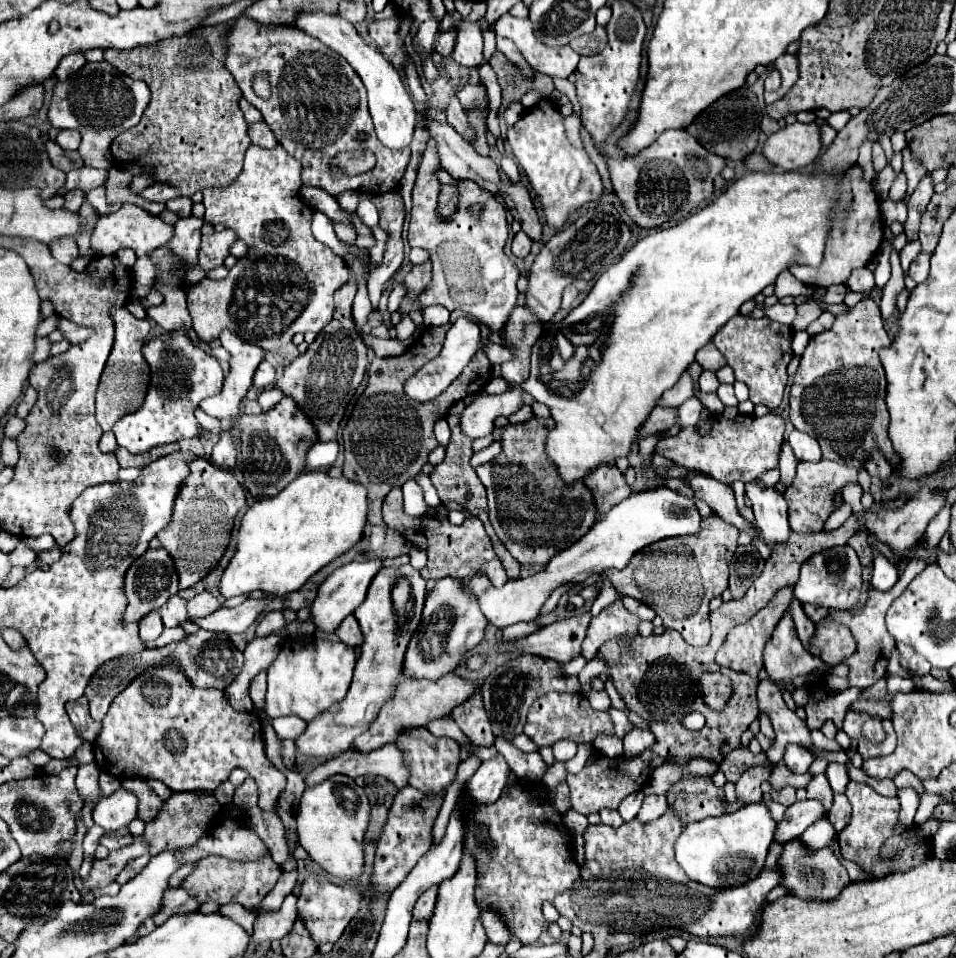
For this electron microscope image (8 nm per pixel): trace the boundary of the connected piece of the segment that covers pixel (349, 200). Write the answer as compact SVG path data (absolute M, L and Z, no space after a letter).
M346 191L346 193L338 195L336 199L338 199L338 205L340 205L344 211L348 211L348 213L354 213L356 207L358 207L358 203L360 203L360 195L358 195L356 191Z

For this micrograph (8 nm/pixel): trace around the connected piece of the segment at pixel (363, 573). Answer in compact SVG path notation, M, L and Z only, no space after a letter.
M354 561L350 565L344 565L340 569L336 569L320 587L318 587L318 595L310 607L310 619L314 621L316 629L322 633L336 633L336 629L340 627L342 619L346 619L348 615L354 613L354 609L366 599L366 591L368 591L368 583L372 581L372 577L382 569L382 561Z

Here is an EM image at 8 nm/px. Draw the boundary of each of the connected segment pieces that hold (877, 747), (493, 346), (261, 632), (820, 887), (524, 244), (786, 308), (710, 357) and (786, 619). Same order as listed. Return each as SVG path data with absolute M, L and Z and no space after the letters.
M884 719L884 731L886 731L886 739L882 743L870 743L866 739L862 739L860 743L860 755L864 759L870 759L870 757L884 757L884 755L890 755L896 747L896 733L894 733L894 727L892 727L892 721L890 719Z
M486 343L484 353L492 365L502 365L502 363L510 361L510 351L506 351L506 347L498 345L498 343Z
M268 611L256 625L256 635L258 637L266 637L278 629L282 629L286 625L282 611Z
M800 837L784 843L782 855L778 859L778 871L782 873L780 885L788 889L790 895L800 897L804 901L810 899L818 899L818 901L826 901L826 899L836 899L838 893L850 883L848 871L844 869L844 865L838 861L836 853L832 847L822 847L818 851L810 851Z
M524 231L514 235L514 239L512 239L512 255L524 259L530 253L530 247L532 247L532 239Z
M776 303L772 307L764 307L764 315L772 321L778 321L778 323L786 323L786 325L792 325L794 317L796 317L796 307L794 305L784 305L784 303Z
M710 341L708 345L704 345L698 353L696 353L696 361L702 365L702 369L708 369L708 371L718 371L726 365L726 359L724 355L714 347L714 343Z
M788 613L782 617L774 635L764 647L764 669L768 671L770 679L784 683L788 693L794 693L794 677L808 675L814 669L820 669L824 673L828 671L828 667L820 663L820 659L816 659L802 647Z

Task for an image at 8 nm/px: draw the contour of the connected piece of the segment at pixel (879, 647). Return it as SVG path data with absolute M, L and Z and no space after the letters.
M918 557L910 559L908 565L906 565L906 569L904 569L904 573L902 573L900 579L898 579L898 583L896 583L890 591L884 591L884 593L882 593L882 591L876 591L876 589L870 591L870 599L868 599L868 603L866 603L866 607L864 607L862 611L852 611L852 613L848 613L848 611L834 611L834 613L830 615L830 619L838 621L838 623L846 623L846 625L850 627L850 631L854 633L854 639L856 639L856 643L858 643L856 653L854 653L850 659L846 659L846 663L852 667L852 669L850 669L850 675L848 675L852 687L862 687L862 689L866 689L866 687L872 687L878 679L884 677L884 671L886 671L886 665L888 665L888 657L890 657L890 651L892 651L892 647L894 647L894 639L892 639L892 635L888 633L886 623L884 623L886 611L888 611L888 607L892 605L892 601L894 601L898 595L904 593L904 589L908 587L908 583L910 583L926 565L928 565L928 563L922 561L922 559L918 559Z

